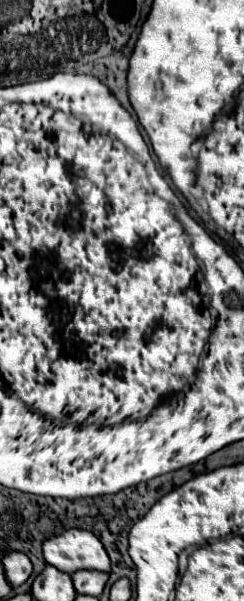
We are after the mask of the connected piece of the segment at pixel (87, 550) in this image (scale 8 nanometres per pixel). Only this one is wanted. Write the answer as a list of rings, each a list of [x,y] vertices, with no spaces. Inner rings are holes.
[[[66,529],[58,535],[48,537],[44,541],[44,559],[46,563],[70,575],[78,569],[94,569],[94,571],[106,571],[106,573],[110,571],[110,559],[102,541],[92,531],[86,531],[86,529]]]

